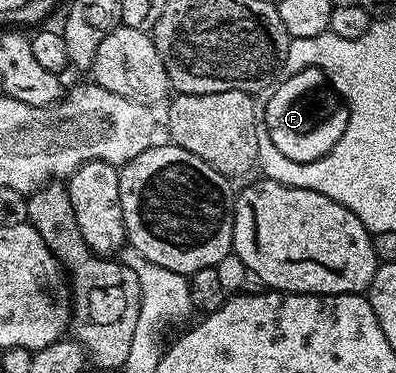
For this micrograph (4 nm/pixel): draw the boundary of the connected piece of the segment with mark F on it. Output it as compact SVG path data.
M302 69L283 76L273 89L274 94L265 98L266 126L272 143L285 157L308 163L336 147L344 127L348 127L350 107L322 70Z

